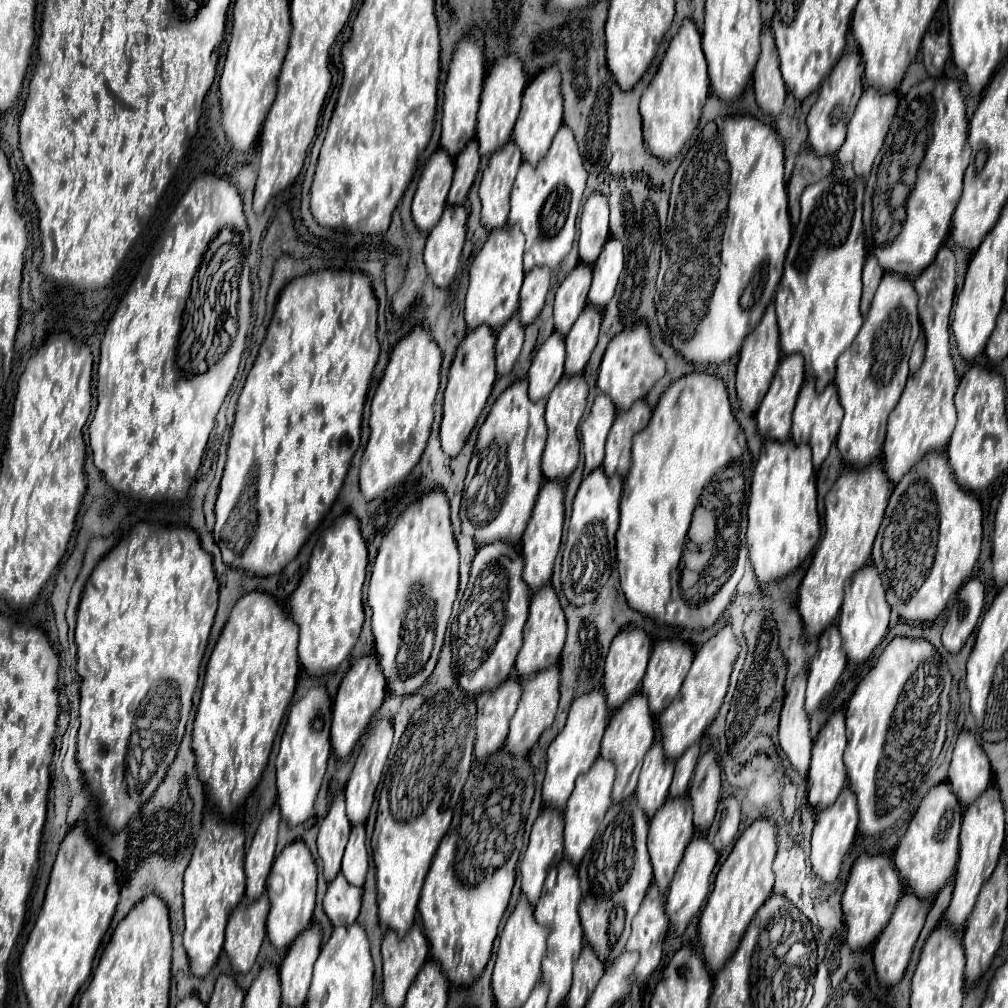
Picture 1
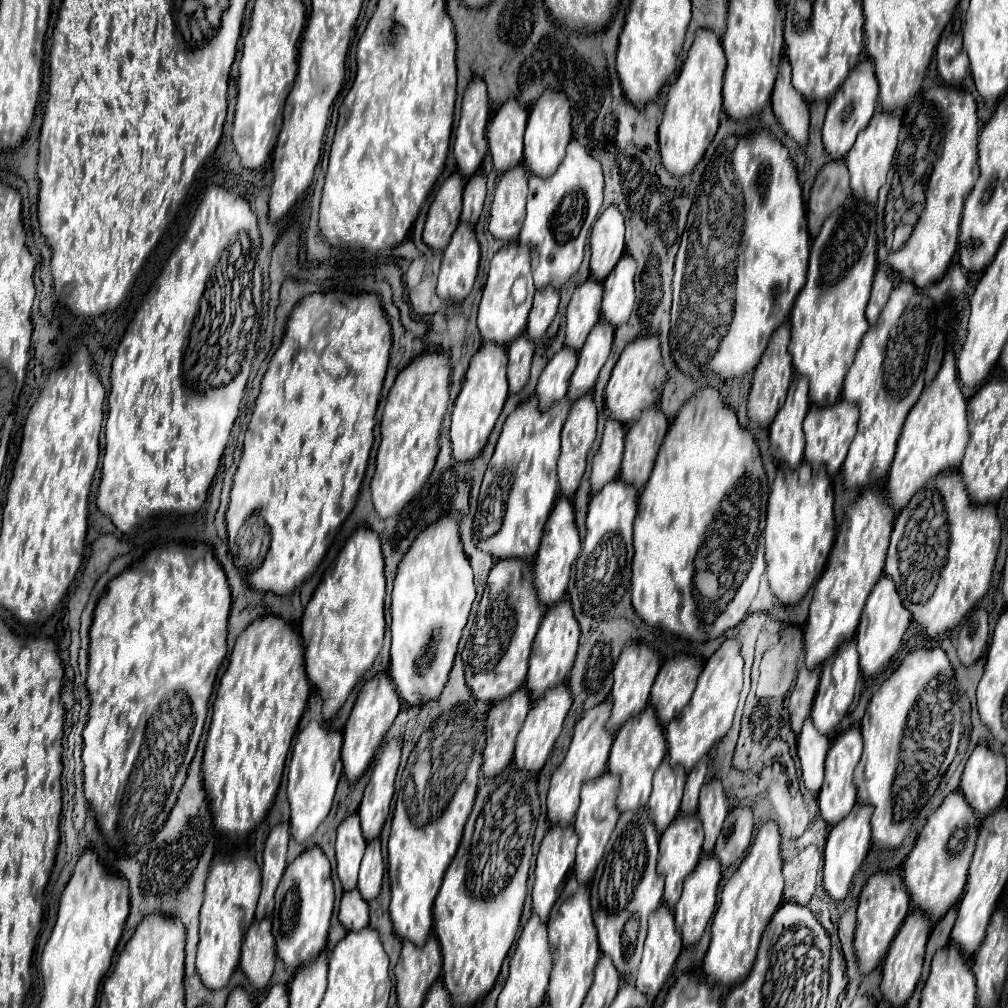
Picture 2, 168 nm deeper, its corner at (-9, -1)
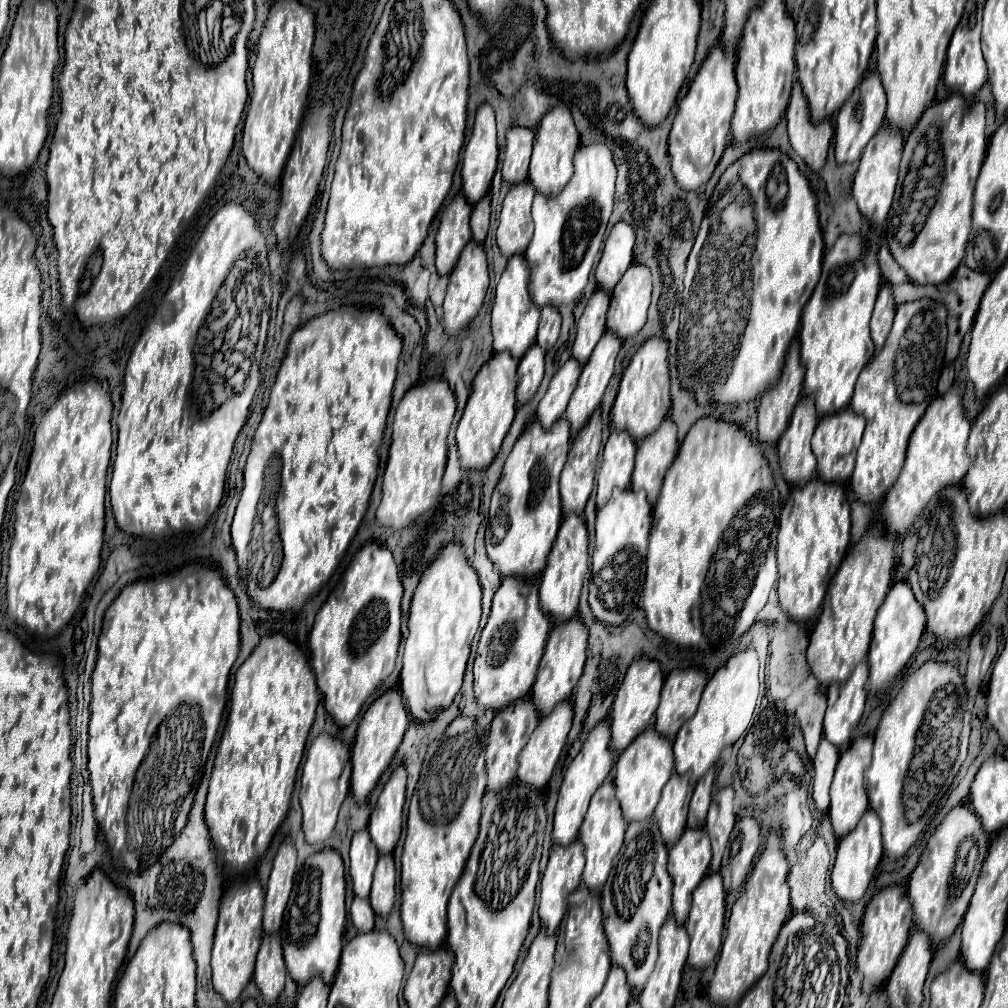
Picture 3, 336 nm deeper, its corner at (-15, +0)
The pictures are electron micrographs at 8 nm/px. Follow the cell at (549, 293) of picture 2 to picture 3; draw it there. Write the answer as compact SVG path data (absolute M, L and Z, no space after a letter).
M544 306L542 316L540 316L540 328L538 328L538 344L544 350L550 350L556 344L560 336L560 324L562 324L562 316L558 308Z

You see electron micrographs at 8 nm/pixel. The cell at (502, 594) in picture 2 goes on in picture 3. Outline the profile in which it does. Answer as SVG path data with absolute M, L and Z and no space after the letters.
M504 578L494 594L492 612L482 632L474 662L474 692L482 708L504 710L512 702L526 698L534 680L550 632L550 618L540 610L538 580Z

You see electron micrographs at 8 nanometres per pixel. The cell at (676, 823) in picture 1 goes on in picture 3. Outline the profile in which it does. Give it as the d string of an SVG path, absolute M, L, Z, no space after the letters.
M686 828L680 842L676 842L676 846L670 848L668 872L674 880L672 912L680 926L688 918L694 888L708 874L710 858L712 858L710 838L704 828L700 830Z

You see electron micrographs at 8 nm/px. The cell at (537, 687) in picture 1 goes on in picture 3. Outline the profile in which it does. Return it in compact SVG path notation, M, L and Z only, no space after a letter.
M560 702L560 706L556 706L556 710L552 710L552 714L548 714L548 718L542 718L536 726L536 730L532 732L528 744L522 748L518 760L520 760L520 768L518 768L518 780L526 786L534 786L534 788L544 788L556 768L556 762L562 754L562 748L566 744L566 736L570 732L572 726L572 704L570 702Z

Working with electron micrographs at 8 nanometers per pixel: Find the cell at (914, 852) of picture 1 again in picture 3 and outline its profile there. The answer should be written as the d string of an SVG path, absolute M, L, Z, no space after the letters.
M968 804L952 808L936 832L930 836L920 862L910 876L908 896L912 902L916 928L930 934L934 946L942 946L962 922L978 882L982 862L988 854L988 842L990 836L984 834L980 818L976 818Z

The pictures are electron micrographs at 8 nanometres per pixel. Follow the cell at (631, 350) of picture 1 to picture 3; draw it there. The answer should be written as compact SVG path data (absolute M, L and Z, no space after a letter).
M664 338L646 340L624 370L616 402L612 406L612 424L616 430L626 430L634 440L644 440L652 434L670 410L670 376L668 376L668 342Z

